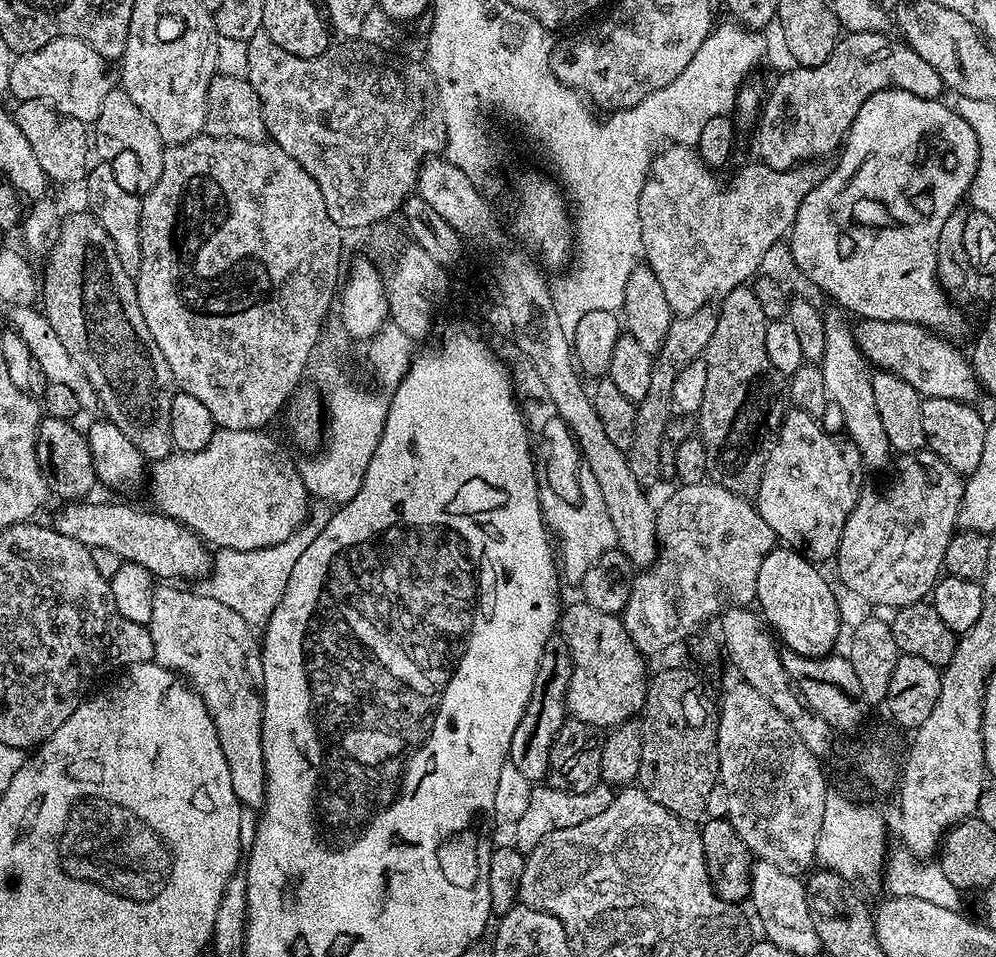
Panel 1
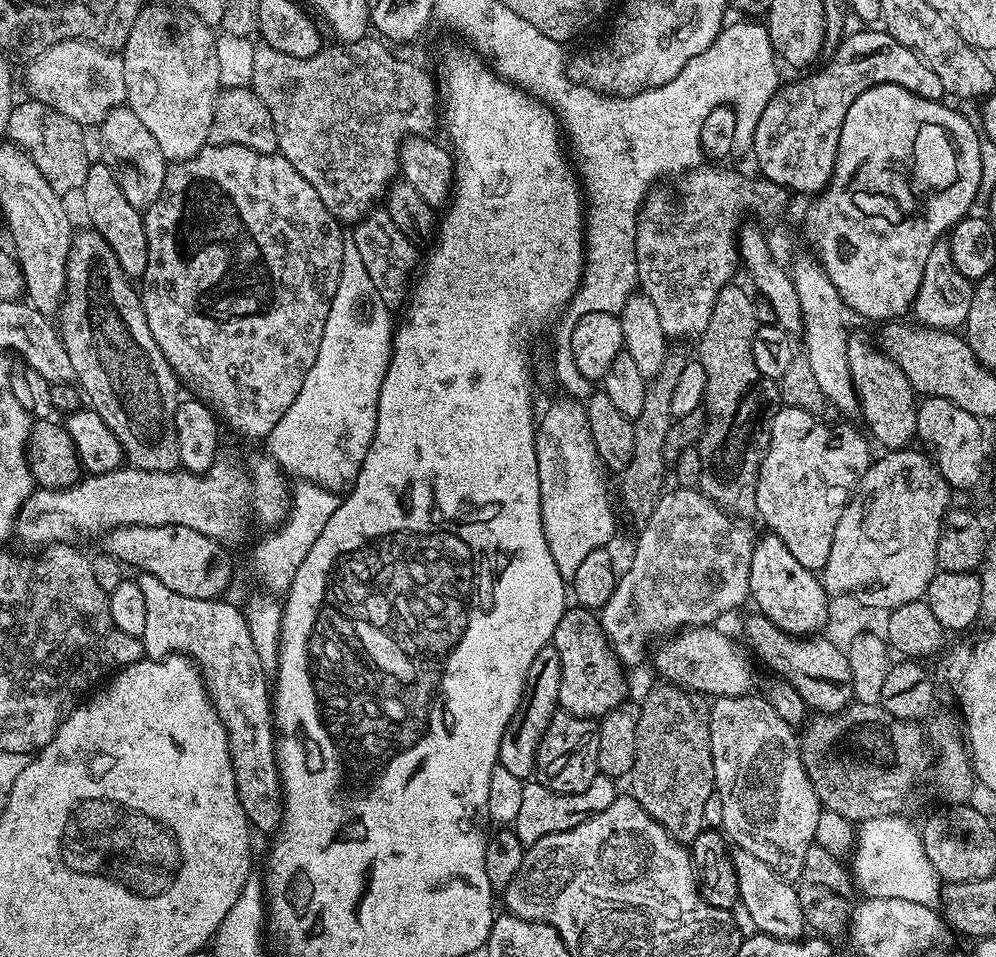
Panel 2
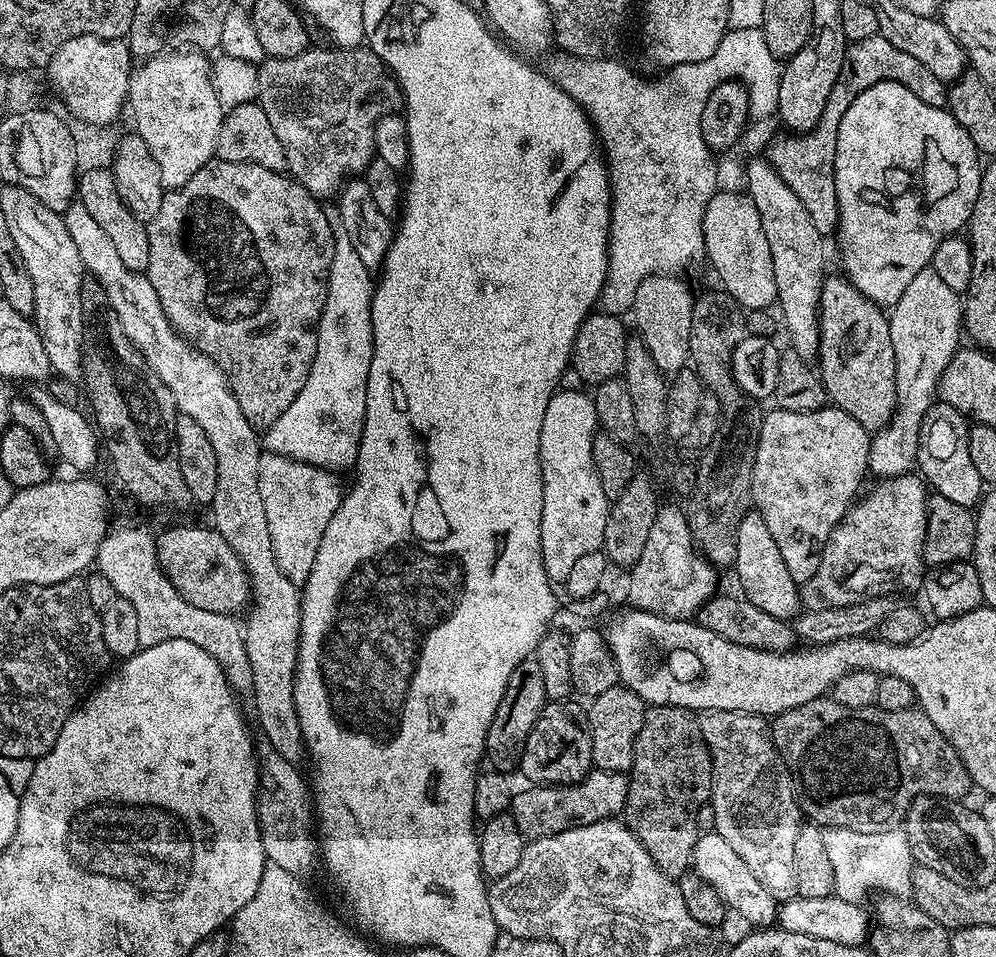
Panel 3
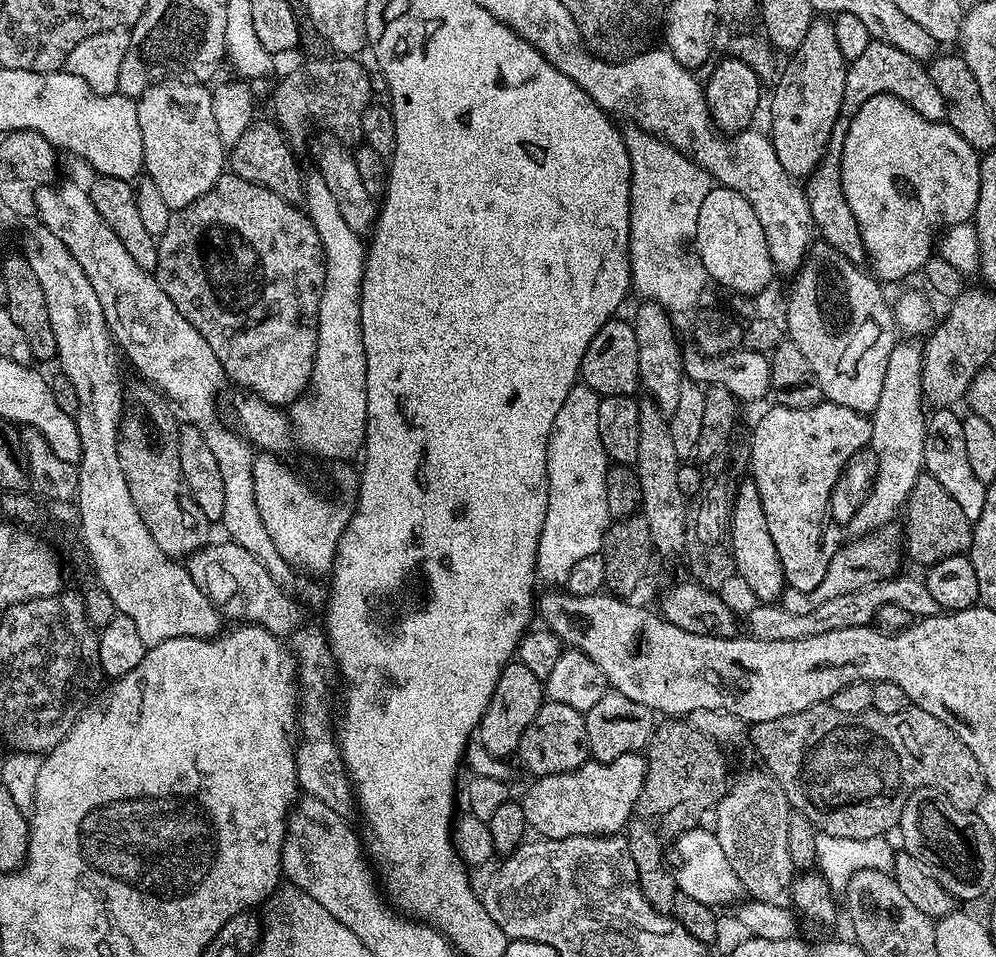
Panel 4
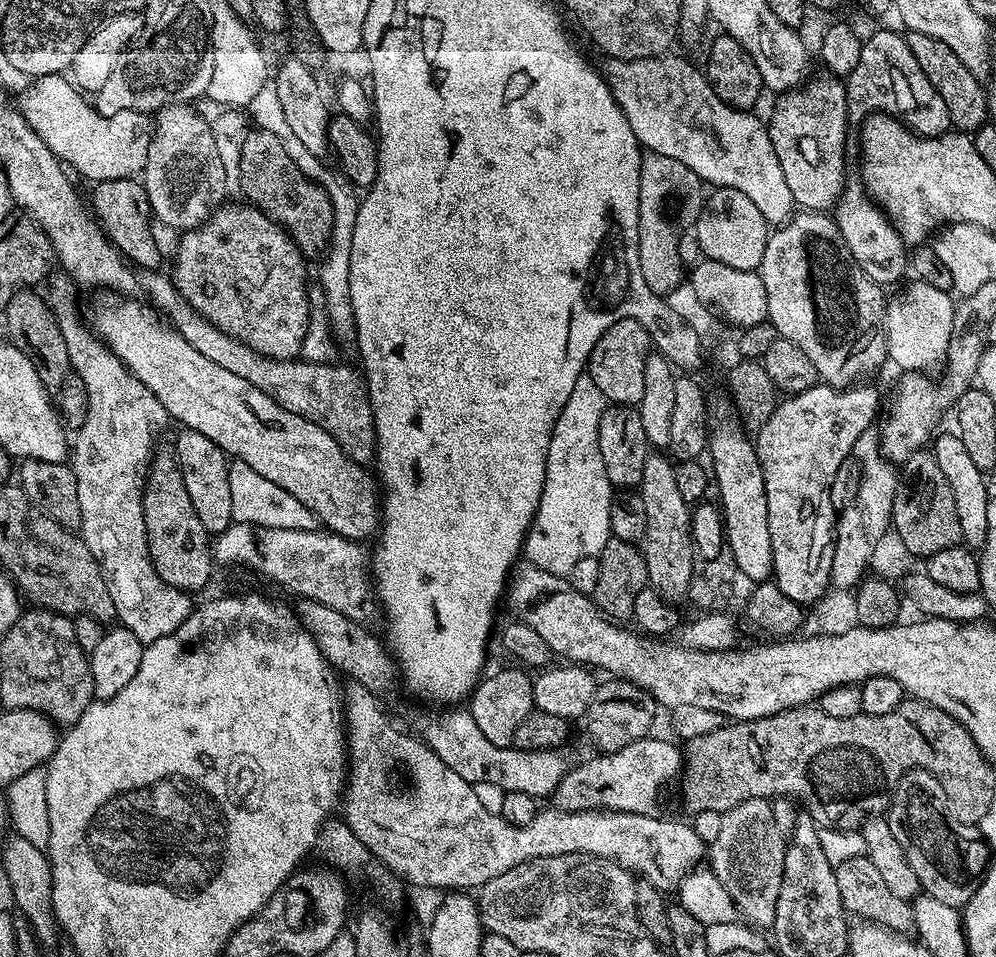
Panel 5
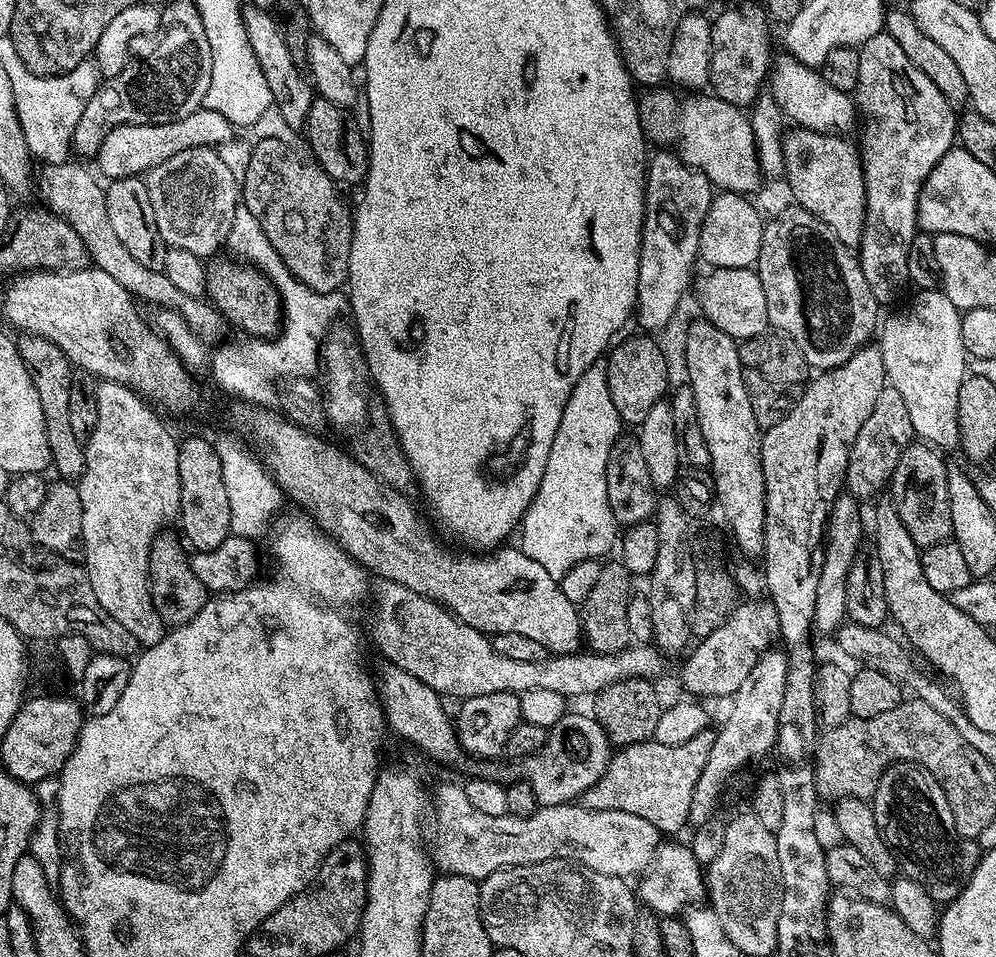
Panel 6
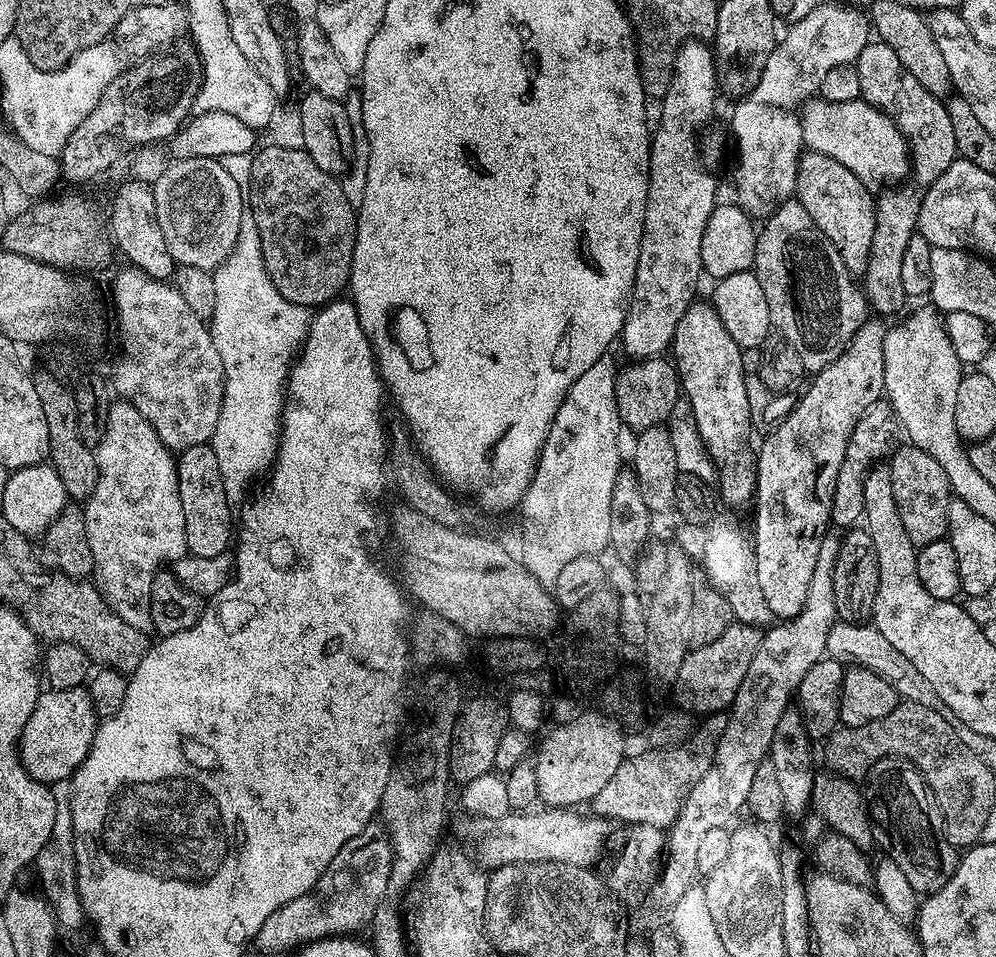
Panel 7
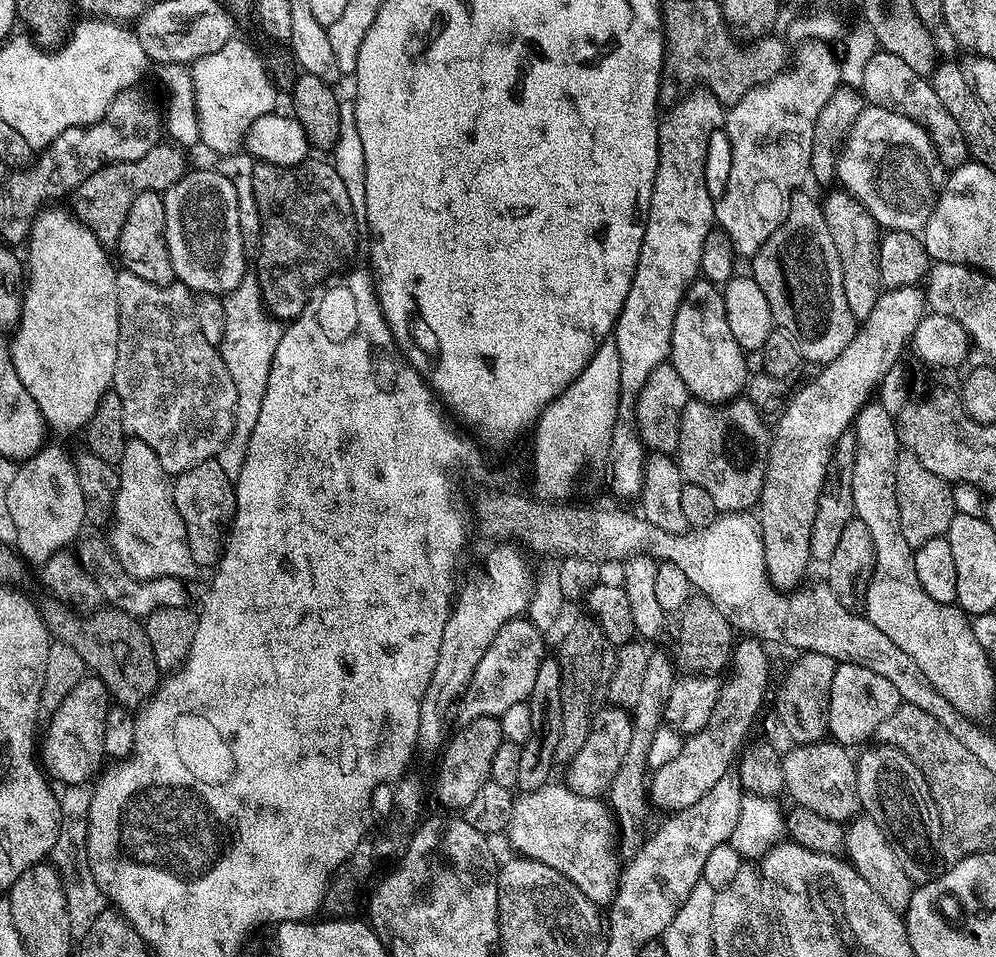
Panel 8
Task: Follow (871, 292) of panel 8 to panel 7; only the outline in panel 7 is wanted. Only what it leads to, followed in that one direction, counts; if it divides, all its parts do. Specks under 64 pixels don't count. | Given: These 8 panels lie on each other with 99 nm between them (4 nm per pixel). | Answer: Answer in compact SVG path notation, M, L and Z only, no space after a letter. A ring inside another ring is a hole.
M801 155L796 175L795 199L806 206L806 214L814 218L814 226L830 238L834 250L842 258L846 270L854 278L863 277L868 269L870 248L874 242L877 201L872 201L873 193L842 162L834 162L825 156Z

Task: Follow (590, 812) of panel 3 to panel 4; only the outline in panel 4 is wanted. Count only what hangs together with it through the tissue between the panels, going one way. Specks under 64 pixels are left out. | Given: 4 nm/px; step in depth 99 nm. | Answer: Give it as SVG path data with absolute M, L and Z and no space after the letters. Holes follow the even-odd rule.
M640 752L624 754L612 762L589 759L588 763L570 770L566 774L554 774L533 779L532 785L524 792L519 801L526 814L529 829L537 837L545 840L561 840L571 836L601 836L616 834L627 829L632 819L632 811L642 794L644 779L648 773L648 761Z

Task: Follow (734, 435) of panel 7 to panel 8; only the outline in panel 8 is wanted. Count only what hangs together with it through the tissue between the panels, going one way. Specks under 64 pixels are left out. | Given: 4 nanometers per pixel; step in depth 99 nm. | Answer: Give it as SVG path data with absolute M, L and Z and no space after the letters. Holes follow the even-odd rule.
M705 278L697 279L689 284L674 318L670 355L670 363L674 366L674 370L678 370L682 382L686 382L689 397L717 406L724 406L732 402L728 400L734 399L739 392L741 395L745 391L748 382L749 374L746 370L744 355L745 351L734 340L733 331L730 330L727 322L723 291L715 283Z

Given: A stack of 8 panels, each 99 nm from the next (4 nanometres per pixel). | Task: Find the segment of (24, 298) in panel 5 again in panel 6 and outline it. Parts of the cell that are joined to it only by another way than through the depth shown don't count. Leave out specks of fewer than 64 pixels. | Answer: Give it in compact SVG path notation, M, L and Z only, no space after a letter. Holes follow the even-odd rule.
M21 335L16 340L16 348L34 382L34 390L38 390L38 402L42 402L42 418L46 418L46 438L52 455L51 467L54 472L56 468L57 477L79 481L84 473L84 444L74 438L74 430L70 426L70 382L74 366L54 342L41 336Z

